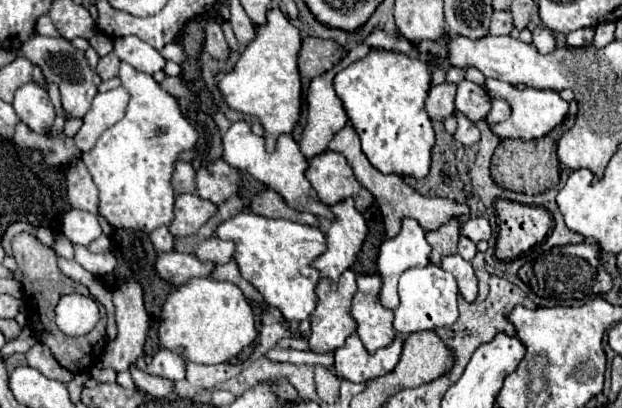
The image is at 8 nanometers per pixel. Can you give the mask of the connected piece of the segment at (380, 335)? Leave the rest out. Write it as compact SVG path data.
M358 276L358 292L352 300L352 318L356 320L358 328L356 334L360 336L362 344L370 354L374 354L380 348L386 348L394 340L392 320L394 312L384 308L378 300L382 286L382 278L372 276Z

